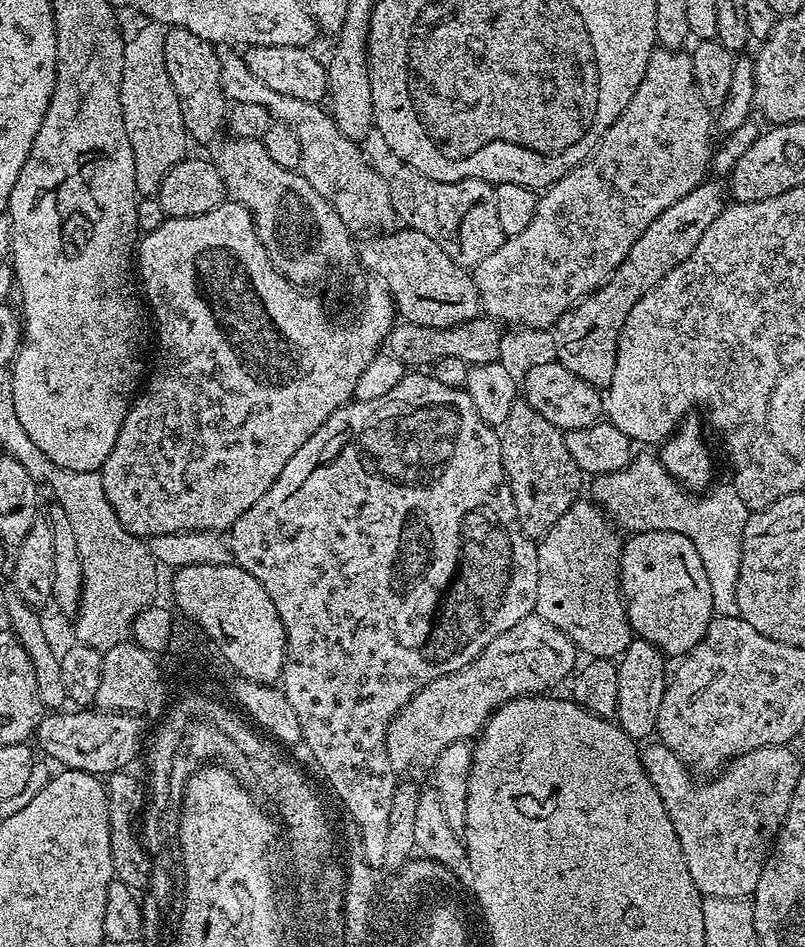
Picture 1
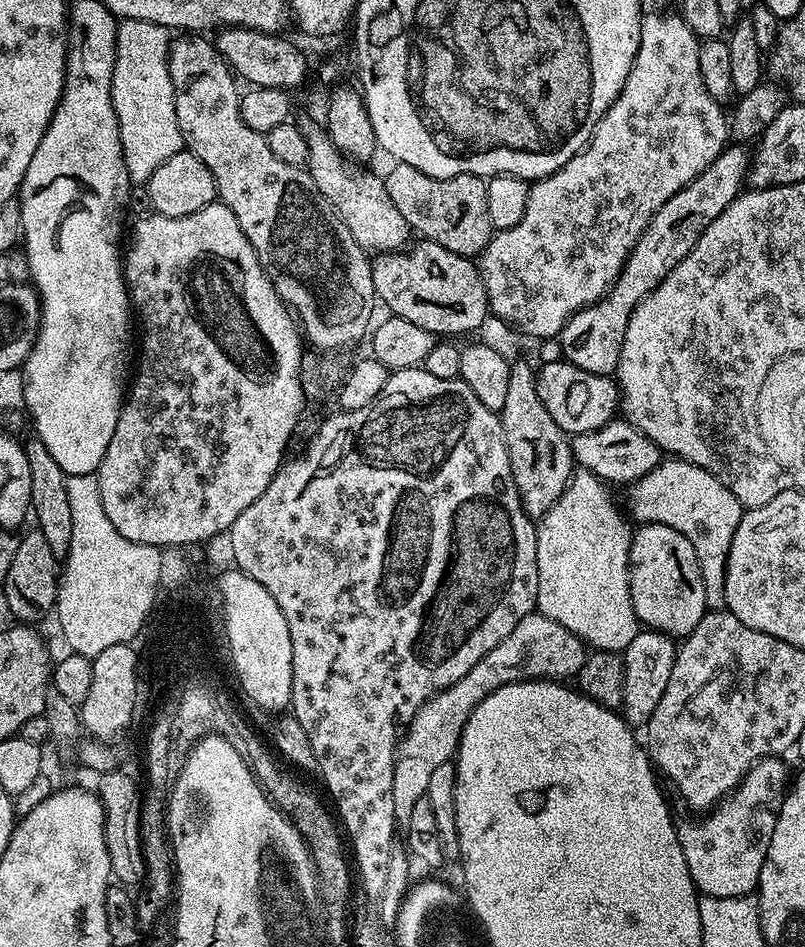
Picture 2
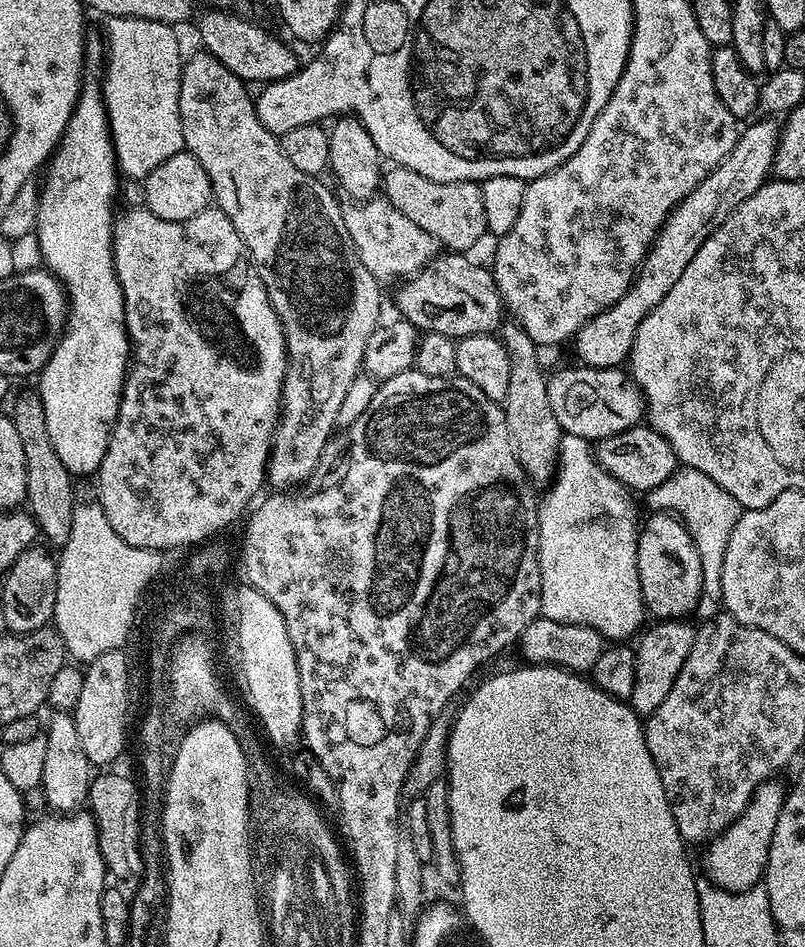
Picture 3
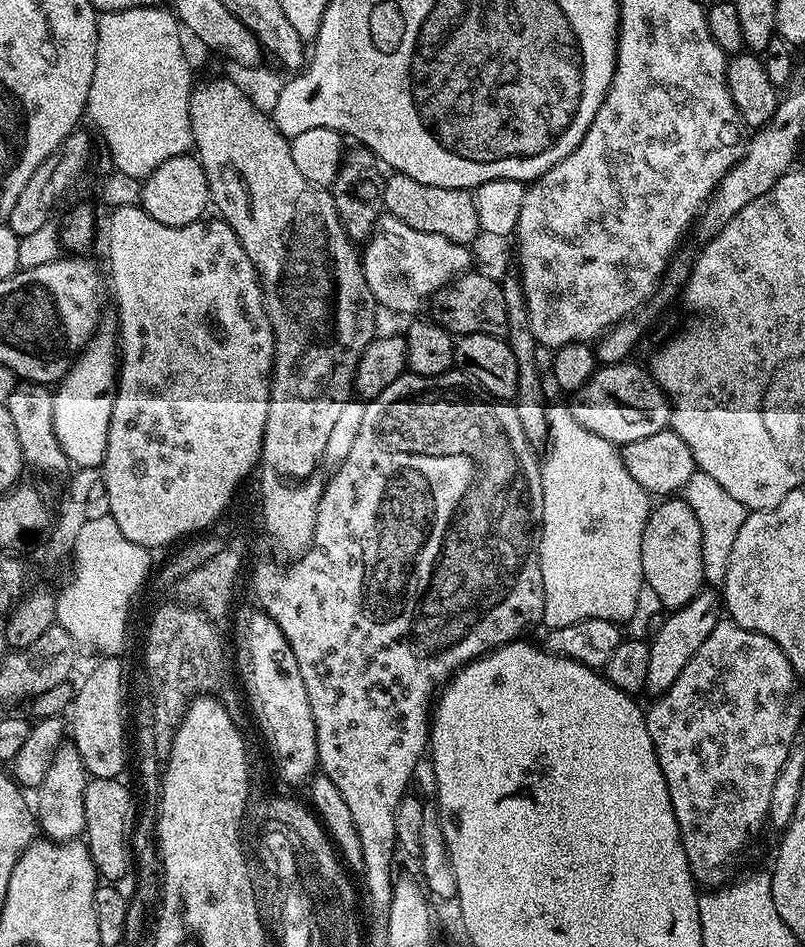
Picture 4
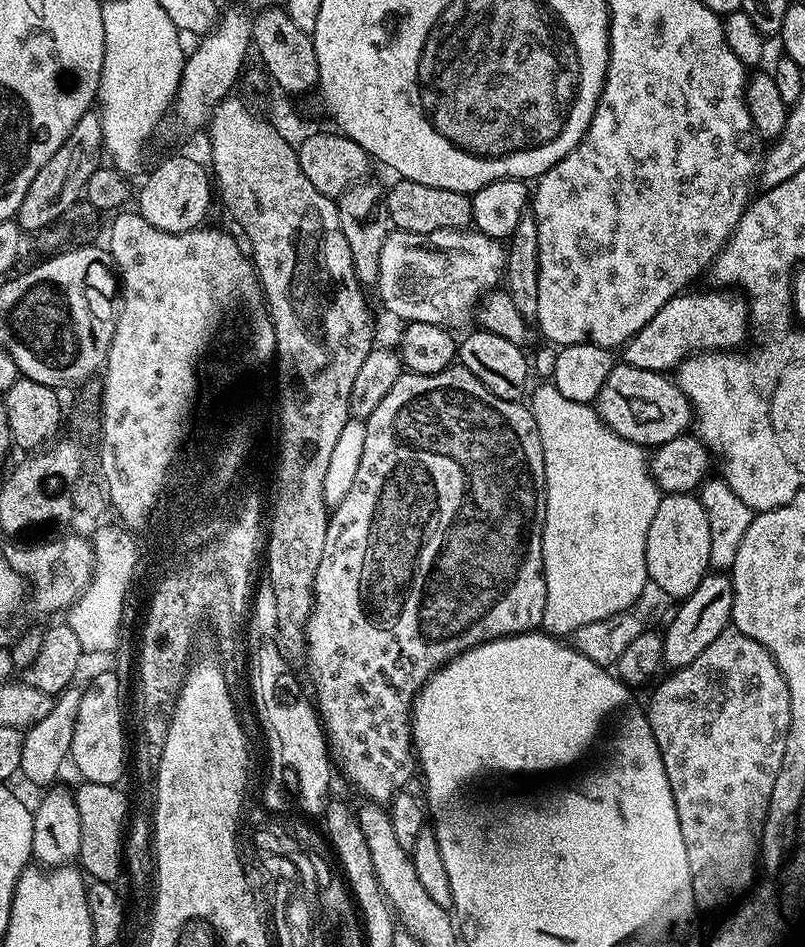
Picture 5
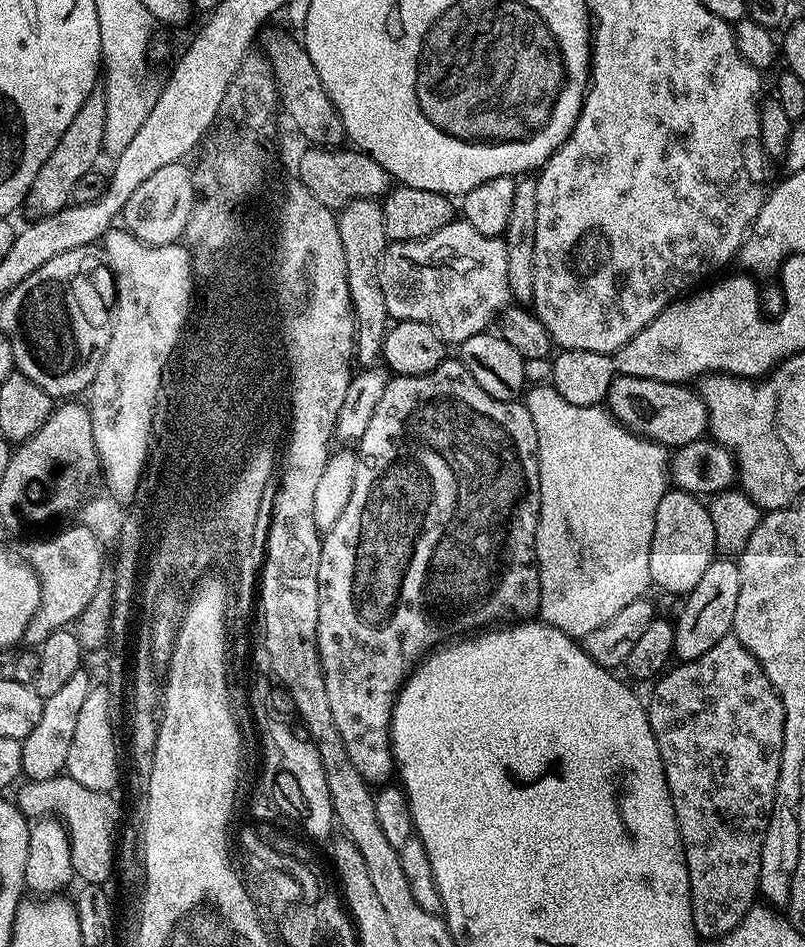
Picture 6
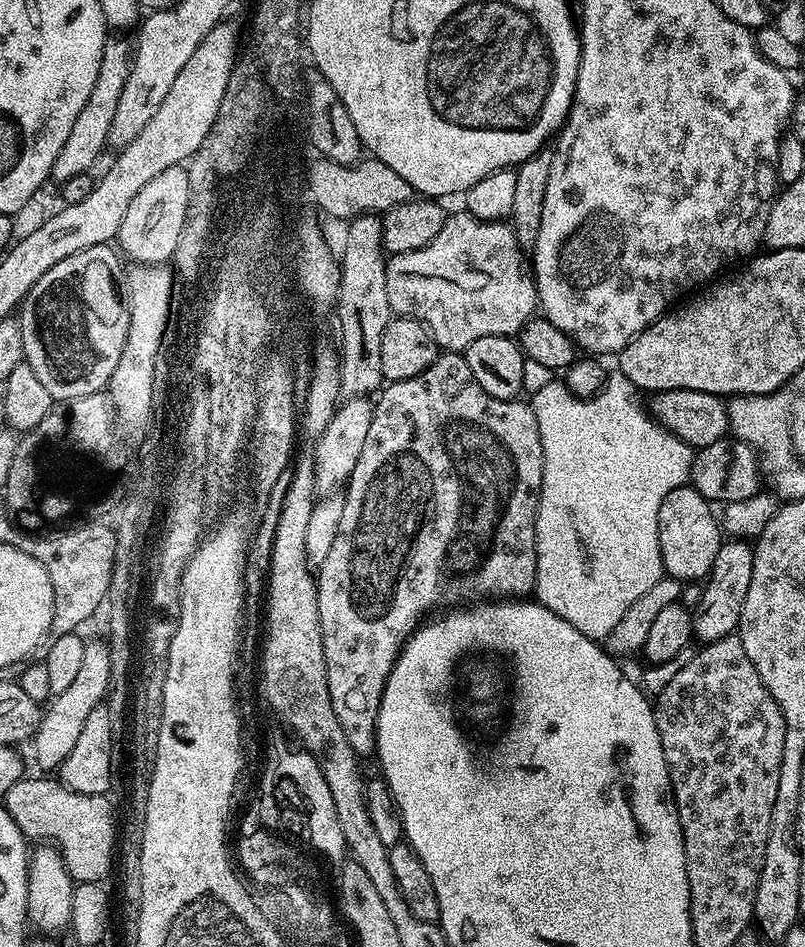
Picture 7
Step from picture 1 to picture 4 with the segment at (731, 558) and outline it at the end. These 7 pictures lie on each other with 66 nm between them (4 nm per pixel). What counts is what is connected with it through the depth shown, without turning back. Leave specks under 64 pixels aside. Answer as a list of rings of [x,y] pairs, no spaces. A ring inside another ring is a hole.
[[[699,470],[690,478],[690,482],[686,482],[682,490],[682,499],[690,506],[690,510],[694,510],[694,518],[698,518],[698,526],[702,526],[702,566],[705,585],[723,585],[726,570],[730,567],[730,553],[734,551],[734,541],[738,539],[738,530],[742,530],[742,522],[746,522],[749,509],[744,508],[742,502],[734,499],[727,490],[722,490],[722,486],[718,486],[718,482],[710,478],[710,474]]]

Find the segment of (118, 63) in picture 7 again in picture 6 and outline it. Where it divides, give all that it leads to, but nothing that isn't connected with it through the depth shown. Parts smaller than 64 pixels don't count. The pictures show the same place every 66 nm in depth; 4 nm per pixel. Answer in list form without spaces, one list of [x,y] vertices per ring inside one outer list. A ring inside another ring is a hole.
[[[100,90],[91,92],[86,102],[82,102],[82,110],[74,114],[74,122],[66,126],[66,134],[58,138],[58,146],[54,146],[50,158],[42,162],[42,170],[38,170],[28,191],[27,207],[32,207],[40,216],[49,216],[69,207],[74,186],[87,171],[97,167],[96,159],[105,151],[106,118],[107,95]]]

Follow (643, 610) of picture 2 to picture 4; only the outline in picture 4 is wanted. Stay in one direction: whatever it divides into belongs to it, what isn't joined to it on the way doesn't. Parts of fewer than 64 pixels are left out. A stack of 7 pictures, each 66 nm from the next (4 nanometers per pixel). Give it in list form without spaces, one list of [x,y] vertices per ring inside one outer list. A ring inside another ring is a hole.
[[[661,499],[649,512],[646,530],[642,530],[642,570],[647,591],[652,591],[668,610],[686,607],[705,587],[702,526],[684,499]]]

